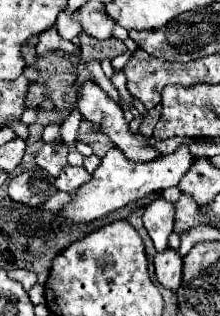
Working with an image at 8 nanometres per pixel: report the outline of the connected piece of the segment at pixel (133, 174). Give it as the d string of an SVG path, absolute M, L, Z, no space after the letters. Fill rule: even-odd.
M182 143L174 153L160 155L160 159L152 159L150 163L128 161L126 155L122 155L122 151L118 151L118 147L112 147L106 153L106 157L102 159L100 167L92 173L92 179L76 191L76 195L78 195L76 201L68 203L60 211L60 217L64 223L88 223L88 221L100 219L152 191L164 191L168 187L178 185L182 175L190 169L192 161L194 161L194 157L190 155L190 149L186 143Z

